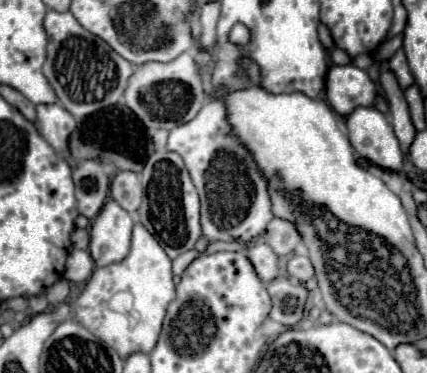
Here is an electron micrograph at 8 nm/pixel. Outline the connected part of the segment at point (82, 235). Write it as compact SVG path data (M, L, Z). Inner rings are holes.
M75 229L73 235L71 235L71 241L73 241L75 249L87 249L87 245L89 245L89 231L87 229Z

